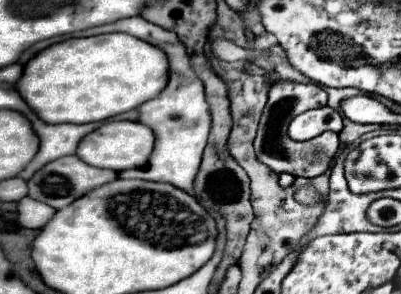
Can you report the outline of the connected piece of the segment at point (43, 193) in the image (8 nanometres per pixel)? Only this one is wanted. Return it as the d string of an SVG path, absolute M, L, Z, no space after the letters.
M68 155L68 157L60 157L60 159L54 159L50 161L48 165L44 165L38 173L34 173L26 185L28 185L28 195L36 201L42 201L54 209L62 209L66 205L70 205L72 201L76 201L78 197L82 197L84 193L96 189L98 185L104 185L104 183L110 183L114 181L118 175L116 171L112 169L98 169L98 167L92 167L92 165L86 165L84 161L80 161L78 157L74 155Z

